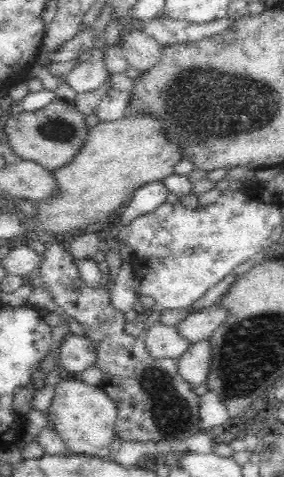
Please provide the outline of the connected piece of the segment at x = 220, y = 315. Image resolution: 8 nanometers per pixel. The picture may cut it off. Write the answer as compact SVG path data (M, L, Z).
M214 303L210 307L189 313L177 326L173 326L173 331L179 333L189 344L207 341L211 340L212 334L226 318L227 310Z

